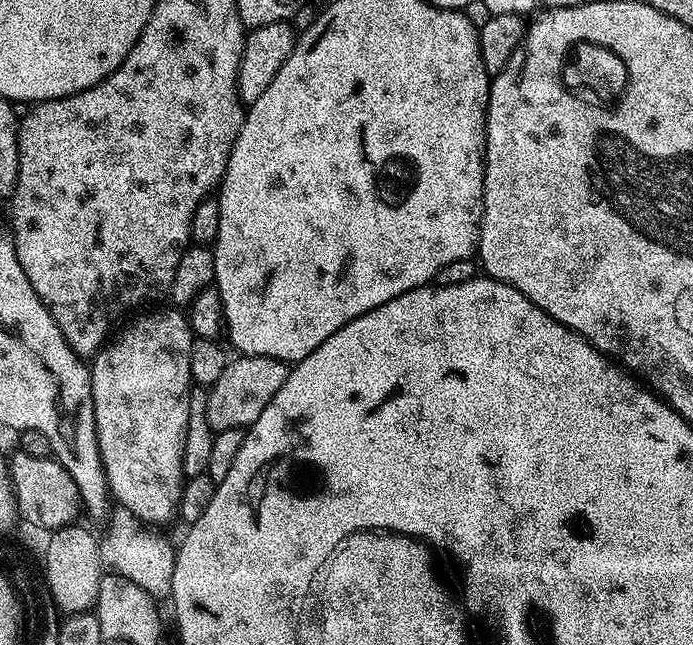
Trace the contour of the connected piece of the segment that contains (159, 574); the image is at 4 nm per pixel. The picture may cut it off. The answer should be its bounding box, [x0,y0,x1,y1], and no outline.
[98,507,176,601]

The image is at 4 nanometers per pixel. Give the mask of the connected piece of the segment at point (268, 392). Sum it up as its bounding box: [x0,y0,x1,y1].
[206,356,289,433]

